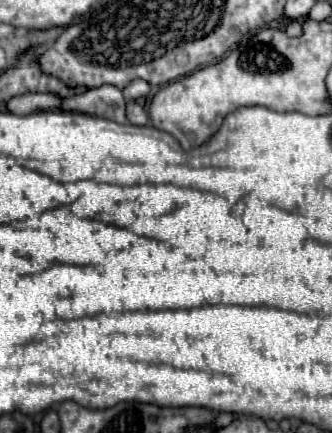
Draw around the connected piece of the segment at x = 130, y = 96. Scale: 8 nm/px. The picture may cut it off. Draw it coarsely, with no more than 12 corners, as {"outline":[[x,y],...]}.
{"outline":[[135,79],[123,89],[127,101],[147,95],[147,81]]}

